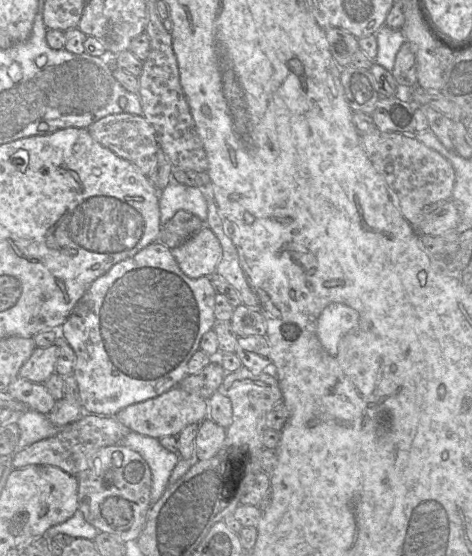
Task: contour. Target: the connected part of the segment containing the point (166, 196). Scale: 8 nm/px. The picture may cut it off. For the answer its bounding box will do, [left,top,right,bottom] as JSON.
[159,177,207,226]

